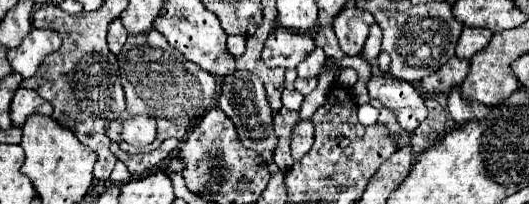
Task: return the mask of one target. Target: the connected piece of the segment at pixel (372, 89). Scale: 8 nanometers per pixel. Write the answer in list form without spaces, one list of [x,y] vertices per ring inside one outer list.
[[[371,75],[367,89],[371,99],[379,99],[397,115],[397,121],[405,131],[413,131],[425,121],[425,101],[411,83],[399,81],[391,75]]]

